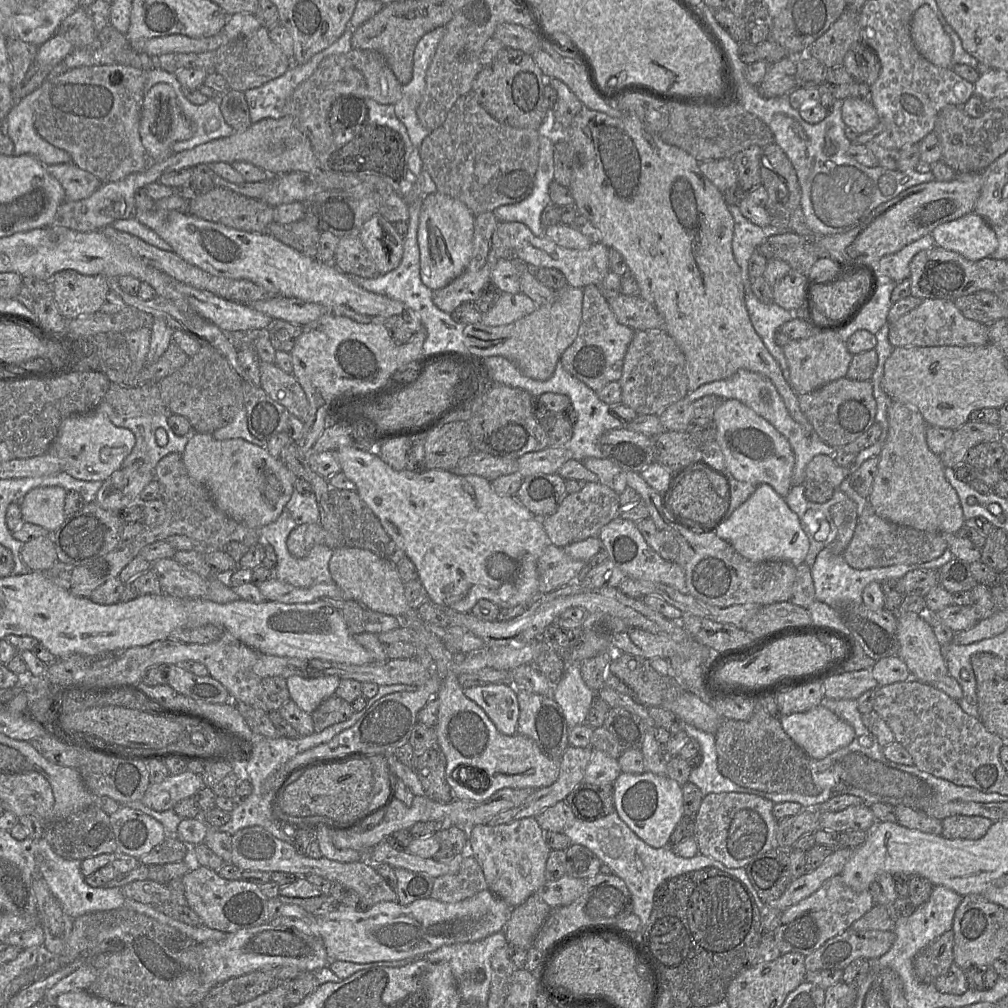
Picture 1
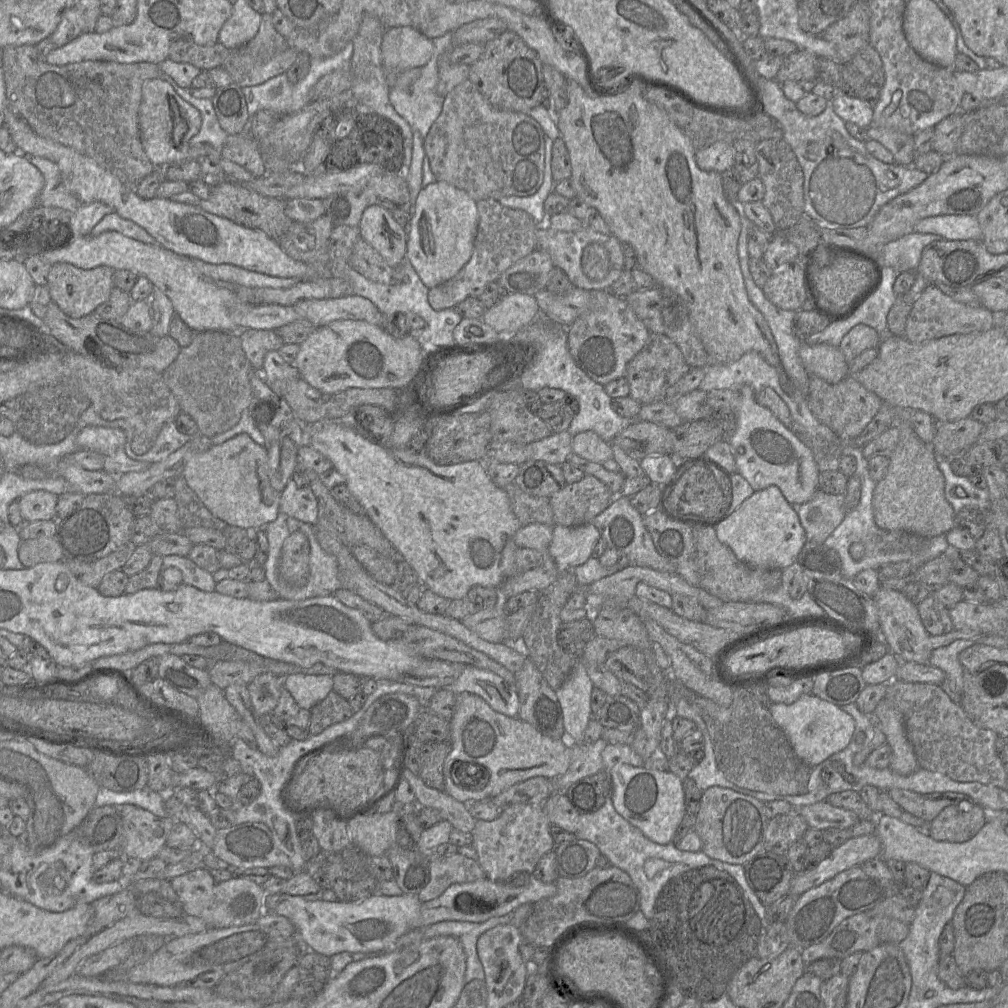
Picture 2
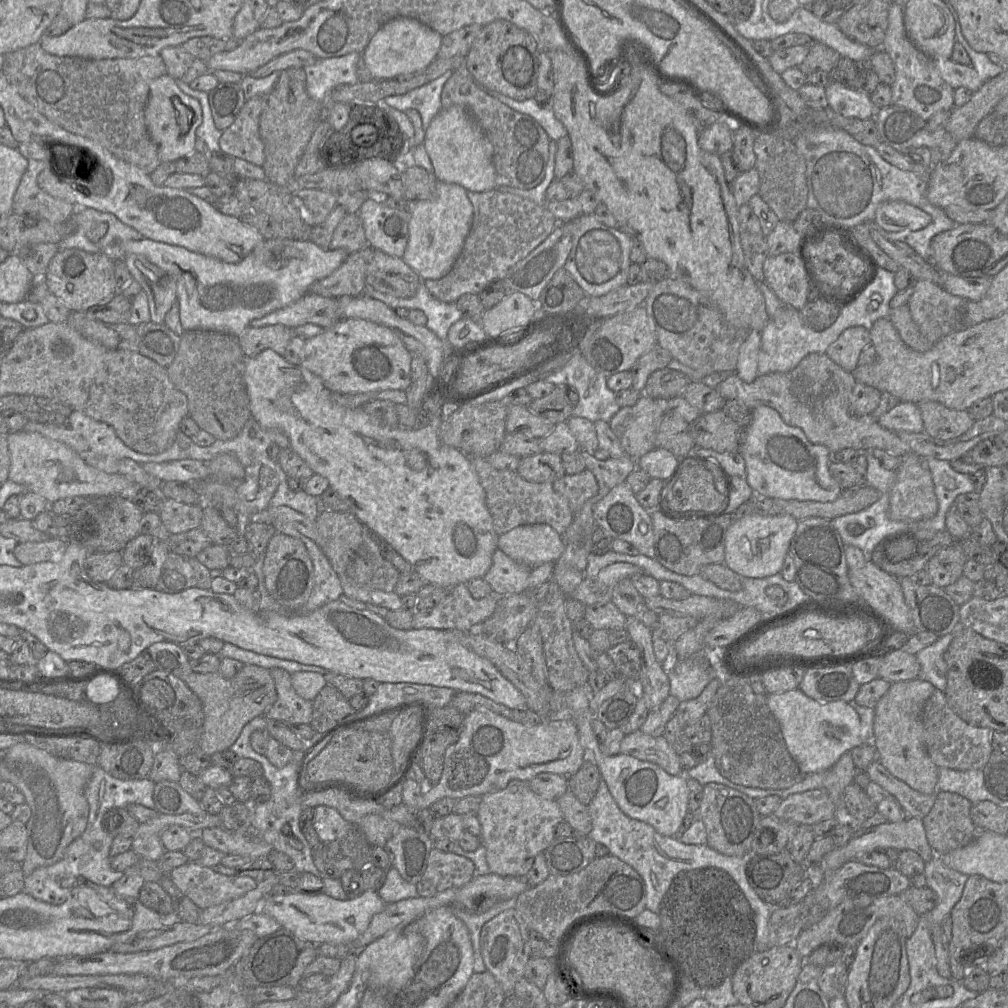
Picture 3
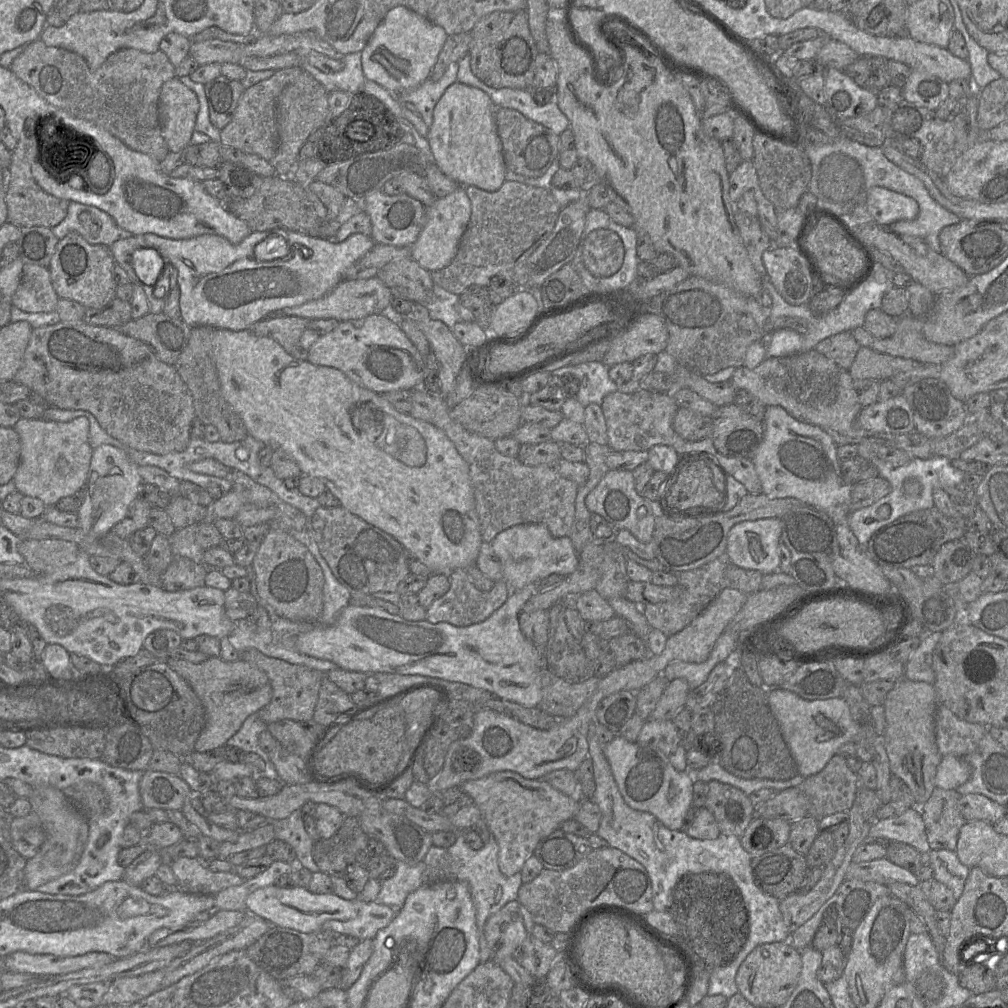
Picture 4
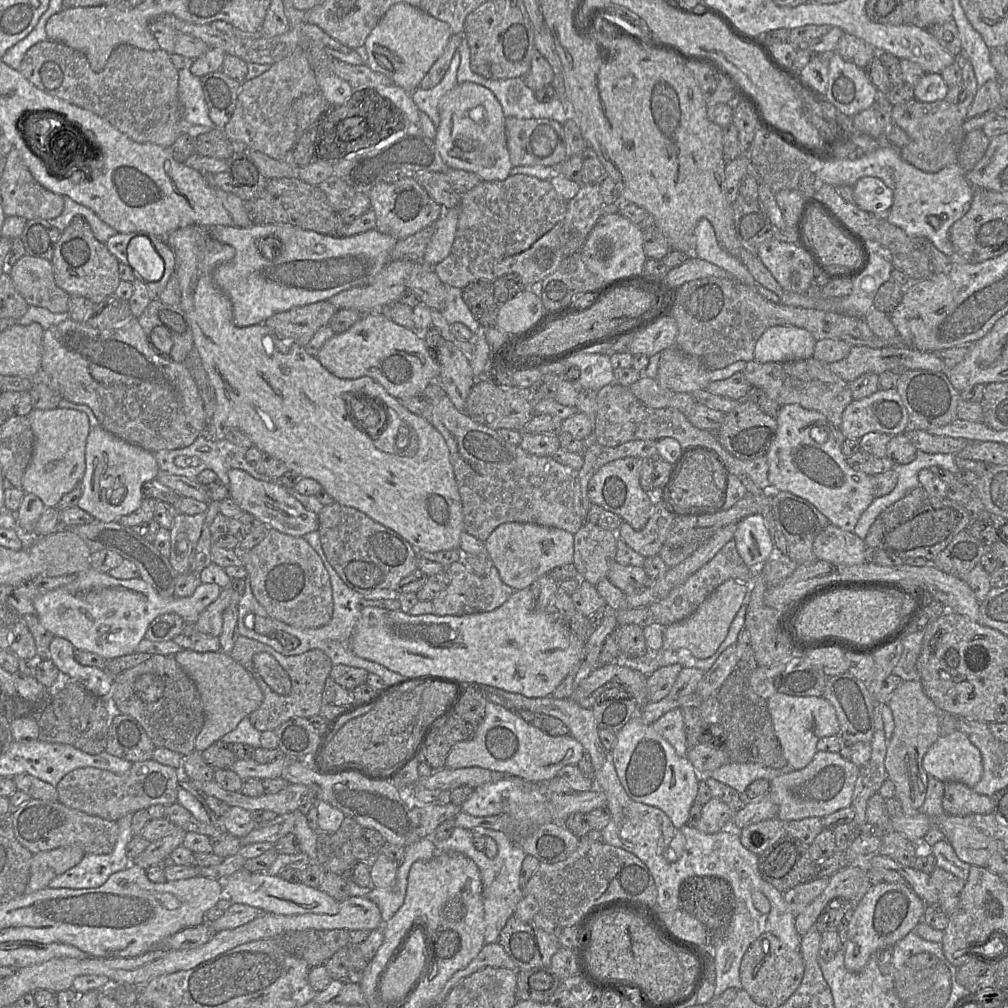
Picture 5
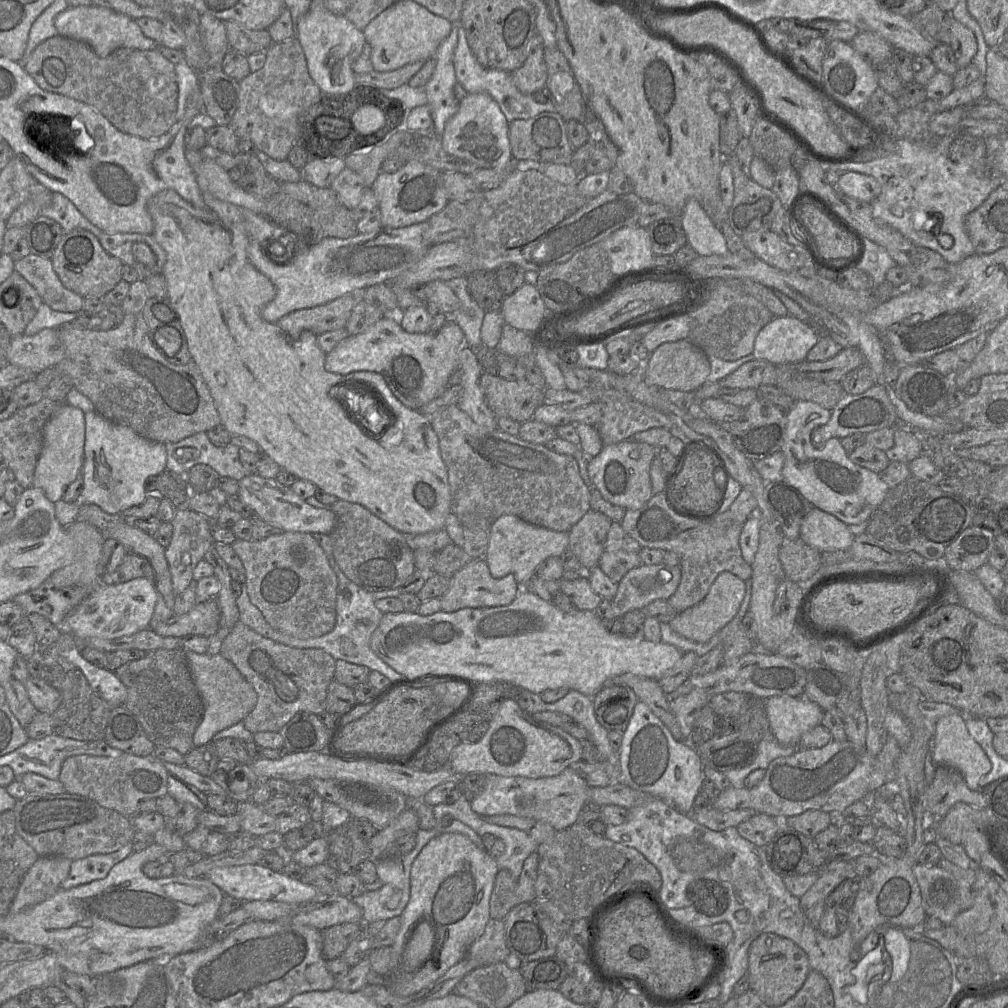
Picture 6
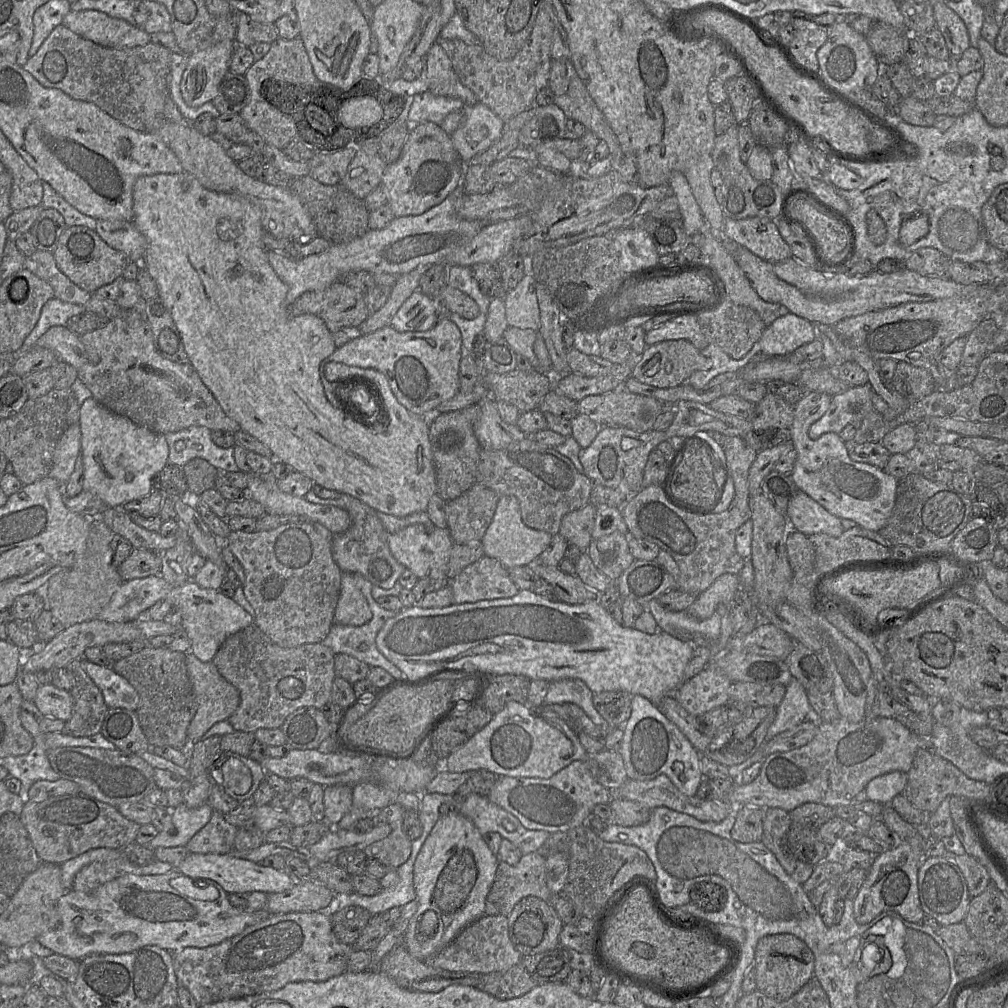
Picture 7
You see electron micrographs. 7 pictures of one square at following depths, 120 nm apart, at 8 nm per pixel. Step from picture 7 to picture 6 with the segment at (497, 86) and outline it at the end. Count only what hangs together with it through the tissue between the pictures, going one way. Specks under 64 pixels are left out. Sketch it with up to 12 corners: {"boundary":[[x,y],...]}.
{"boundary":[[541,36],[527,45],[526,60],[511,72],[522,94],[546,86],[547,66]]}

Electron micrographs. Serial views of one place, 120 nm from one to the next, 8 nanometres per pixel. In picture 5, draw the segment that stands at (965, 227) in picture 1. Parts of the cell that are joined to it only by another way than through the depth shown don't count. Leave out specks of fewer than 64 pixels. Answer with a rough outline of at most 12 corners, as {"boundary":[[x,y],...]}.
{"boundary":[[862,177],[852,189],[857,207],[883,216],[893,191],[877,177]]}

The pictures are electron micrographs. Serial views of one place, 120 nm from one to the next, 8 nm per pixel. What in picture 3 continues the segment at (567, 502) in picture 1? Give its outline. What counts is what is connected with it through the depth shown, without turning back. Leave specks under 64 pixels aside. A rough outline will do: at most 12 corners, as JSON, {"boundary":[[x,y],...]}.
{"boundary":[[585,469],[566,474],[553,488],[567,499],[572,512],[597,494],[594,474]]}

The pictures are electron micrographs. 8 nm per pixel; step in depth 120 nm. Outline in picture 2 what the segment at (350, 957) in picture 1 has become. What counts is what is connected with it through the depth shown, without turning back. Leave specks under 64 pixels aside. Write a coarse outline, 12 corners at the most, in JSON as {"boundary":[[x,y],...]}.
{"boundary":[[416,895],[282,900],[306,950],[392,952],[421,928]]}

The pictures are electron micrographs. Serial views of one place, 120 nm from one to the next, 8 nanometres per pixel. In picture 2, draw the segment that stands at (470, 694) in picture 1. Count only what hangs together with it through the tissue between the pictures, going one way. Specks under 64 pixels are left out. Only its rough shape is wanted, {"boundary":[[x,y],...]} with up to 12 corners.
{"boundary":[[467,665],[449,689],[476,694],[496,712],[518,717],[516,687]]}

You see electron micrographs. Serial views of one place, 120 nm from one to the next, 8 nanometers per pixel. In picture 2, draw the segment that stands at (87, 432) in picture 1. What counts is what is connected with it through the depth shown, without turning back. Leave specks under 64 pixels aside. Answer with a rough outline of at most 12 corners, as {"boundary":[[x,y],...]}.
{"boundary":[[88,426],[77,449],[105,458],[112,475],[146,470],[151,464],[130,459],[120,428]]}

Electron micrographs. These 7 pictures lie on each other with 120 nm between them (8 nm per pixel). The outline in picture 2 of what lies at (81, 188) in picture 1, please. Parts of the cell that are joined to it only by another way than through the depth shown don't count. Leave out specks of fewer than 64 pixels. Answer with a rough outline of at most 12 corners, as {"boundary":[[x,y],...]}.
{"boundary":[[25,156],[45,181],[37,205],[76,211],[81,202],[66,189],[58,166]]}

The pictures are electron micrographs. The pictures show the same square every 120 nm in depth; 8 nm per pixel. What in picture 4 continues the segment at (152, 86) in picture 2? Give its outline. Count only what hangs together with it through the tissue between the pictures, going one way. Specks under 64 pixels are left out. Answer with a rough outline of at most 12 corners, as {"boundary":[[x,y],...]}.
{"boundary":[[179,78],[162,85],[158,114],[170,152],[191,144],[196,94]]}

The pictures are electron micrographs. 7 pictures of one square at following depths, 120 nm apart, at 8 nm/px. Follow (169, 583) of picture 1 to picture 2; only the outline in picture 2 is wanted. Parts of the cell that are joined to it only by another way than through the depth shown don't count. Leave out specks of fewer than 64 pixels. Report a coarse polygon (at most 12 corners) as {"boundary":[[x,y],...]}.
{"boundary":[[163,557],[162,571],[175,567],[182,584],[214,592],[213,575],[188,557]]}

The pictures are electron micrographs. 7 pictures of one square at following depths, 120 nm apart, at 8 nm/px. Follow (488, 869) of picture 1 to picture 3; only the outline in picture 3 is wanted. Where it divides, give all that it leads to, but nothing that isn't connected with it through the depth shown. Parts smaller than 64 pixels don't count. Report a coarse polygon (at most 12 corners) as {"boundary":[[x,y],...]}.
{"boundary":[[512,780],[476,815],[490,872],[524,877],[564,821]]}

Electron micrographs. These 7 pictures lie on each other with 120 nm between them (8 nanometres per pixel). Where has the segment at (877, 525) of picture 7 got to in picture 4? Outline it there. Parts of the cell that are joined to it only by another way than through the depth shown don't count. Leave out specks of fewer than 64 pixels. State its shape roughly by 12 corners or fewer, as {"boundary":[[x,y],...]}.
{"boundary":[[767,406],[753,463],[770,498],[833,521],[841,550],[853,485],[821,428]]}

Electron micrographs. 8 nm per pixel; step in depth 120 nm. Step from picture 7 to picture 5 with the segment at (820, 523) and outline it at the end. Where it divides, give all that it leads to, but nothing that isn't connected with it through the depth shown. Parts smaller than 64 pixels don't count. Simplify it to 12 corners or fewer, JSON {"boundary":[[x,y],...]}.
{"boundary":[[830,523],[815,538],[819,560],[866,562],[865,542]]}

